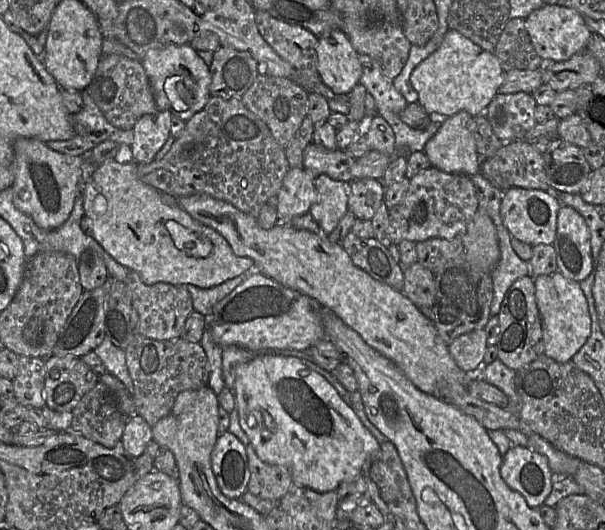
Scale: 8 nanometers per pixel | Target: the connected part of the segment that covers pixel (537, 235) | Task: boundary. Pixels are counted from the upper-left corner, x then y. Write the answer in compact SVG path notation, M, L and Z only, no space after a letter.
M510 187L503 191L500 214L511 237L529 245L552 245L557 230L557 217L562 204L548 192L536 189Z

